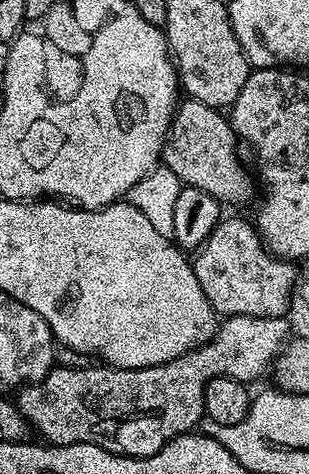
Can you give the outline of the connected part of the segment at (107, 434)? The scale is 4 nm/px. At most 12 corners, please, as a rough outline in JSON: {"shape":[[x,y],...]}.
{"shape":[[231,316],[167,364],[64,368],[16,403],[56,444],[151,456],[204,390],[273,369],[289,319]]}

